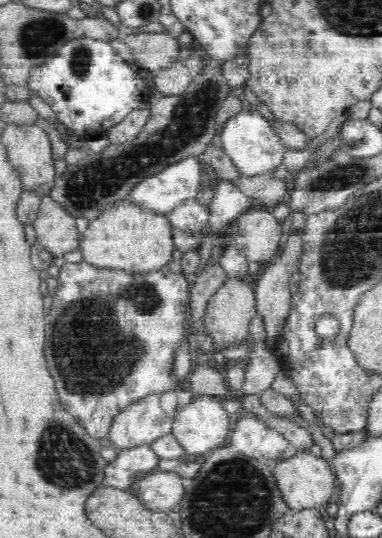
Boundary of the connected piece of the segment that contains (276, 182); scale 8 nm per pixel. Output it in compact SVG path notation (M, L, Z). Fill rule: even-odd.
M241 175L231 182L239 191L252 198L253 206L258 204L270 207L287 203L288 192L285 182L273 175L255 175L255 177Z

